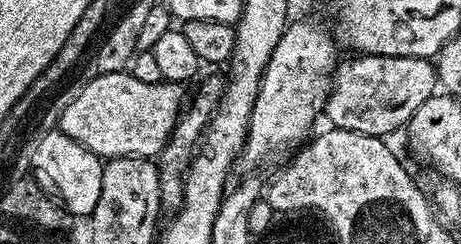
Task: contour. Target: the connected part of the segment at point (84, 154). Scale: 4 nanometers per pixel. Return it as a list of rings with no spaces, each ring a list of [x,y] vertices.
[[[52,129],[47,131],[35,143],[35,152],[31,155],[33,178],[44,192],[52,199],[58,201],[64,208],[77,216],[89,217],[93,209],[97,209],[97,201],[101,201],[101,177],[103,176],[104,160],[94,155],[85,145],[73,141],[64,131]]]

